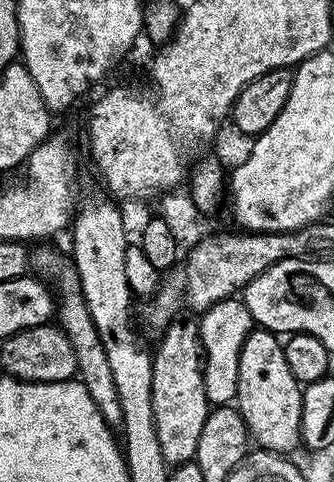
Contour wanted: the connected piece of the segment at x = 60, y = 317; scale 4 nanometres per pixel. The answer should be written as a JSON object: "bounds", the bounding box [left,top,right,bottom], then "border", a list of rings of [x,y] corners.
{"bounds":[31,246,123,430],"border":[[[47,246],[36,247],[39,249],[34,249],[34,251],[31,252],[31,268],[38,279],[46,282],[57,293],[59,299],[57,304],[57,323],[61,331],[69,338],[69,342],[75,351],[77,366],[79,367],[77,379],[80,384],[85,386],[85,390],[89,390],[89,398],[93,398],[93,402],[97,402],[97,410],[101,410],[101,418],[105,418],[105,422],[109,427],[113,430],[122,429],[123,415],[121,414],[121,402],[117,398],[117,382],[113,382],[113,369],[109,367],[109,358],[105,354],[105,346],[97,334],[95,323],[89,314],[89,306],[83,297],[81,282],[79,281],[79,271],[75,269],[74,263],[72,263],[64,253],[63,257],[57,249],[43,247]]]}

